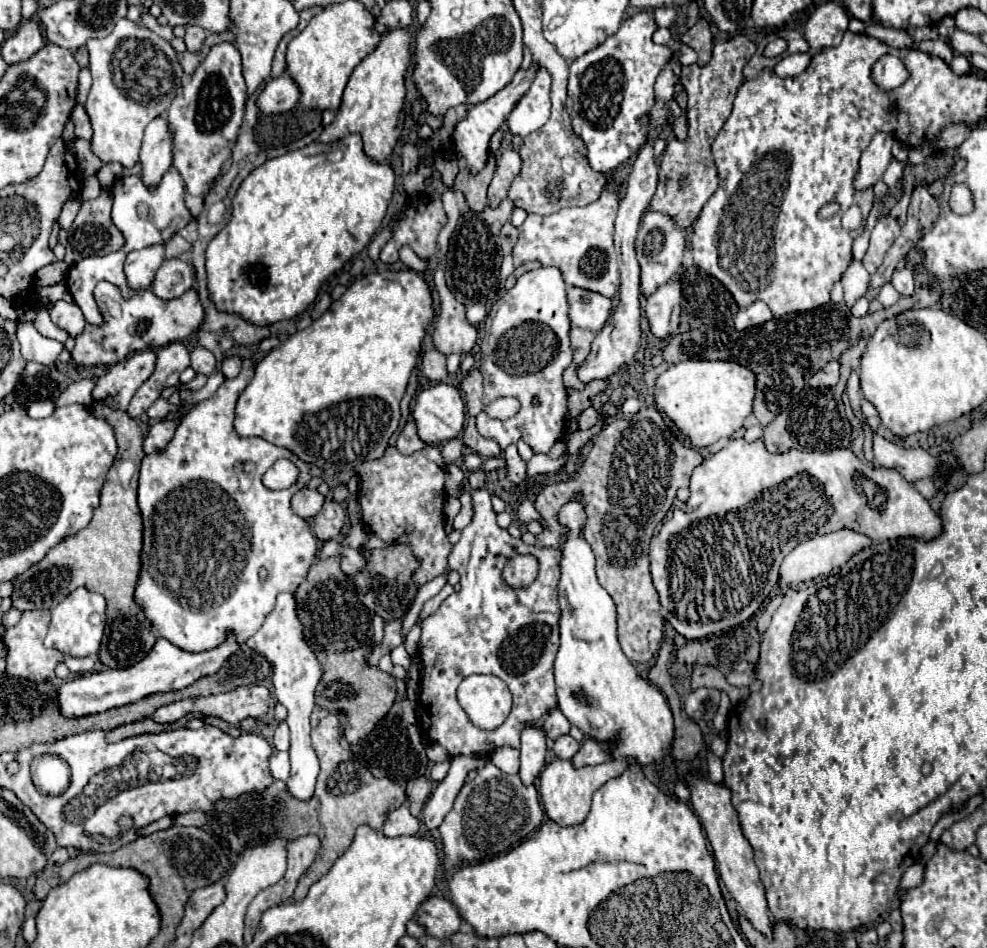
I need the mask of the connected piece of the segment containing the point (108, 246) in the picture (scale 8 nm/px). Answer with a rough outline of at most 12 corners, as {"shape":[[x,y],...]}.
{"shape":[[111,191],[81,203],[65,263],[123,247],[111,223]]}

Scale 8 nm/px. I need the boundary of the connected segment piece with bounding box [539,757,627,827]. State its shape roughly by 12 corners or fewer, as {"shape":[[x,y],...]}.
{"shape":[[555,759],[539,777],[547,817],[563,827],[587,819],[593,793],[627,759],[573,769]]}

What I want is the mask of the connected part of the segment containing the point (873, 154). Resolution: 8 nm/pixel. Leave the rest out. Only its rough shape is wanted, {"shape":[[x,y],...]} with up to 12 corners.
{"shape":[[873,135],[859,161],[855,189],[879,181],[891,161],[893,135]]}

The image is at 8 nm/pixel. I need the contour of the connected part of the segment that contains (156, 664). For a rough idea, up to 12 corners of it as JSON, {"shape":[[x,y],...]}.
{"shape":[[233,635],[201,653],[159,637],[129,669],[63,683],[65,717],[101,713],[215,675]]}

